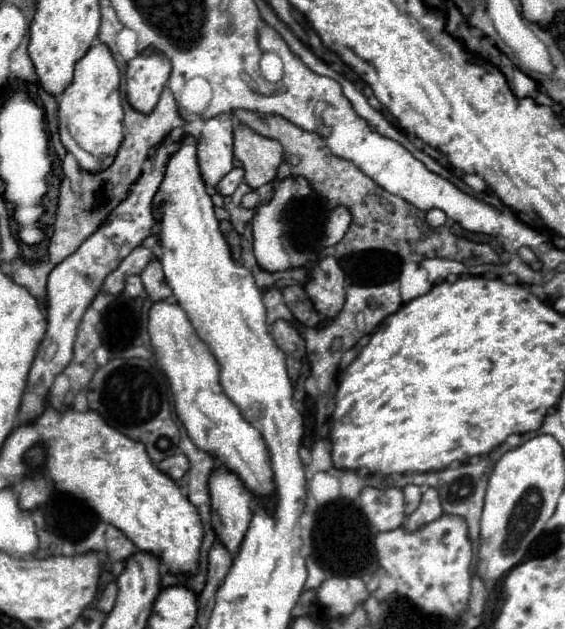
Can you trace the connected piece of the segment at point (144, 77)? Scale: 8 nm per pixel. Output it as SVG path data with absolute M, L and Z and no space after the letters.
M143 51L127 63L127 99L141 113L153 111L161 91L167 85L171 63L163 53Z

